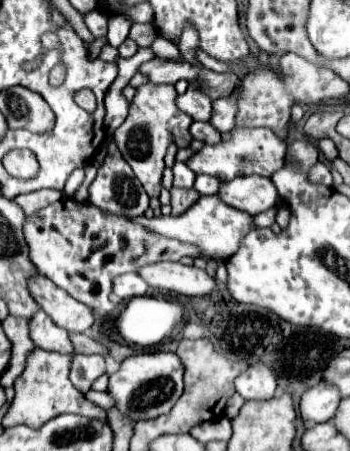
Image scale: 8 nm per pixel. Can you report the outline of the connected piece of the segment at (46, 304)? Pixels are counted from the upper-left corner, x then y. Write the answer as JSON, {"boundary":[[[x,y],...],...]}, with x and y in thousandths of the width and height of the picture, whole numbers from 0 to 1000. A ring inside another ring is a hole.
{"boundary":[[[129,610],[83,614],[83,650],[123,690],[197,738],[249,738],[266,721],[266,690],[163,636]]]}

